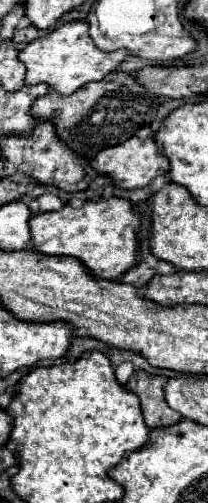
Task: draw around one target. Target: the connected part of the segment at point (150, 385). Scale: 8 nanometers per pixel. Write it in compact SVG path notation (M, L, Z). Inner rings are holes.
M136 370L126 388L134 390L140 396L144 420L148 428L158 428L158 426L170 426L182 420L180 412L172 412L172 408L164 400L164 384L166 376L154 376L144 370Z

